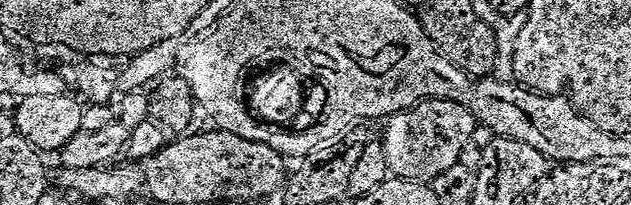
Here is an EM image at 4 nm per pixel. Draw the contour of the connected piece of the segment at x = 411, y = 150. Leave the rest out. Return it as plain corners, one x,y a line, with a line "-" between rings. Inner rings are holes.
446,98
424,100
403,114
393,115
389,122
390,130
385,131
386,147
391,171
399,178
433,183
434,178
440,176
440,172
448,172
448,168
460,160
460,152
475,141
476,123
472,112

